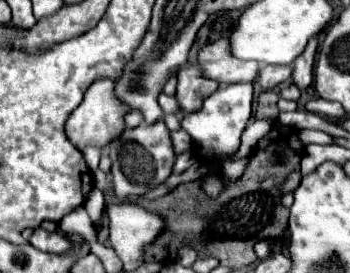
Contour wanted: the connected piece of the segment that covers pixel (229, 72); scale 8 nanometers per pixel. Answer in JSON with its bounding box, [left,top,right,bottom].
[199,39,261,83]

